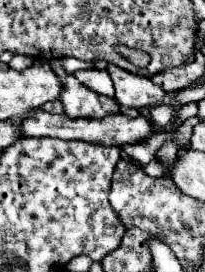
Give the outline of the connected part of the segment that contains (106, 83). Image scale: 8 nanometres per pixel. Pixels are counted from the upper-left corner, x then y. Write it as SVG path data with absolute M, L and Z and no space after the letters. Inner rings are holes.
M100 69L76 71L74 77L76 77L84 87L88 87L90 91L96 91L98 95L112 97L112 99L114 99L114 87L112 87L112 79L110 79L108 71L100 71Z

